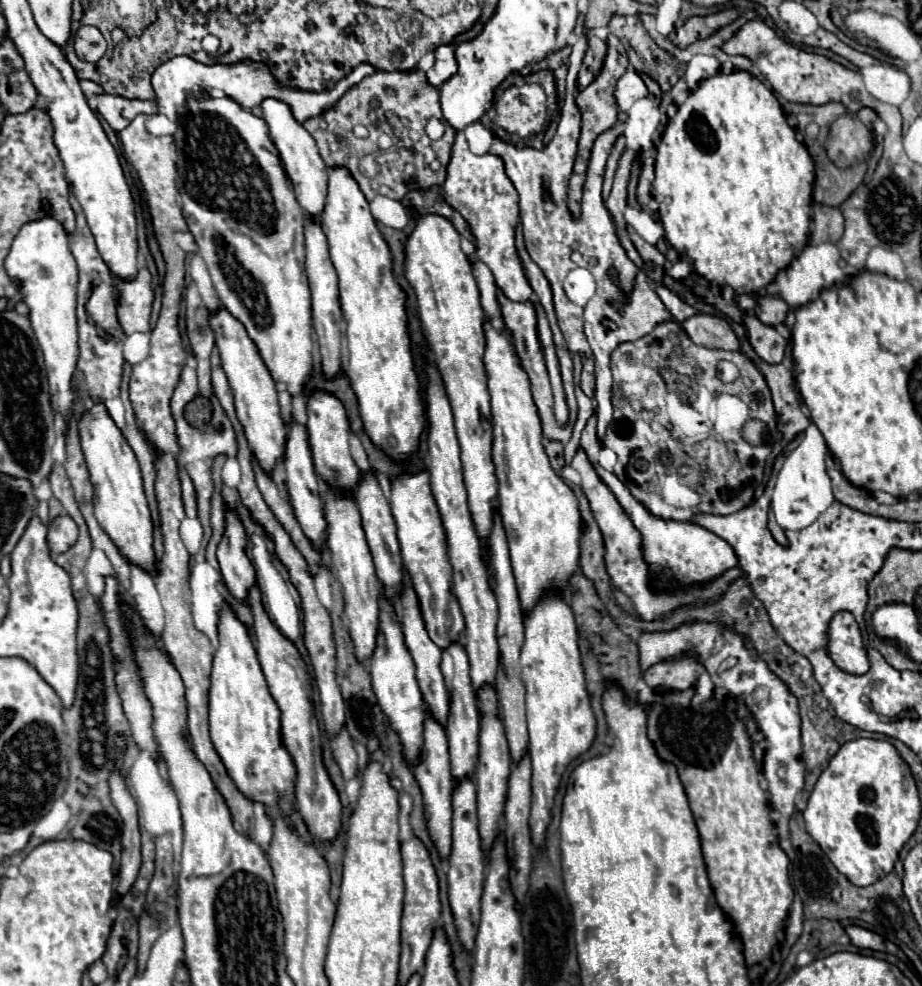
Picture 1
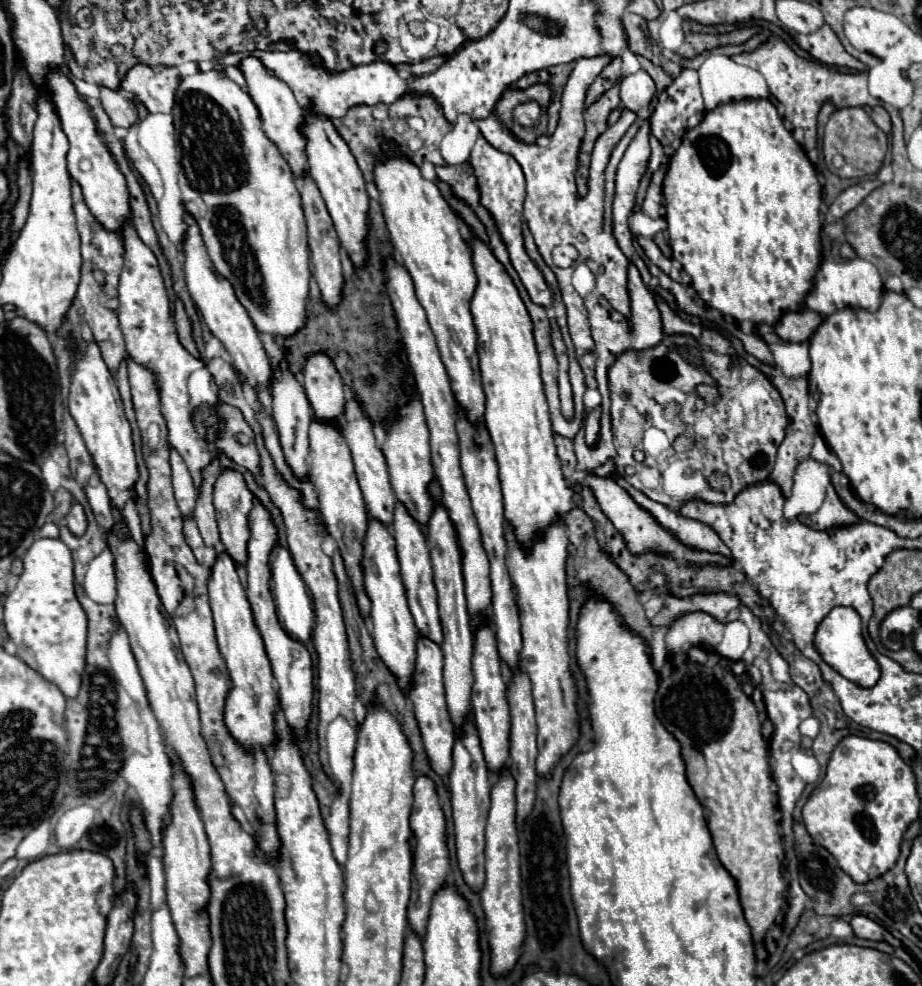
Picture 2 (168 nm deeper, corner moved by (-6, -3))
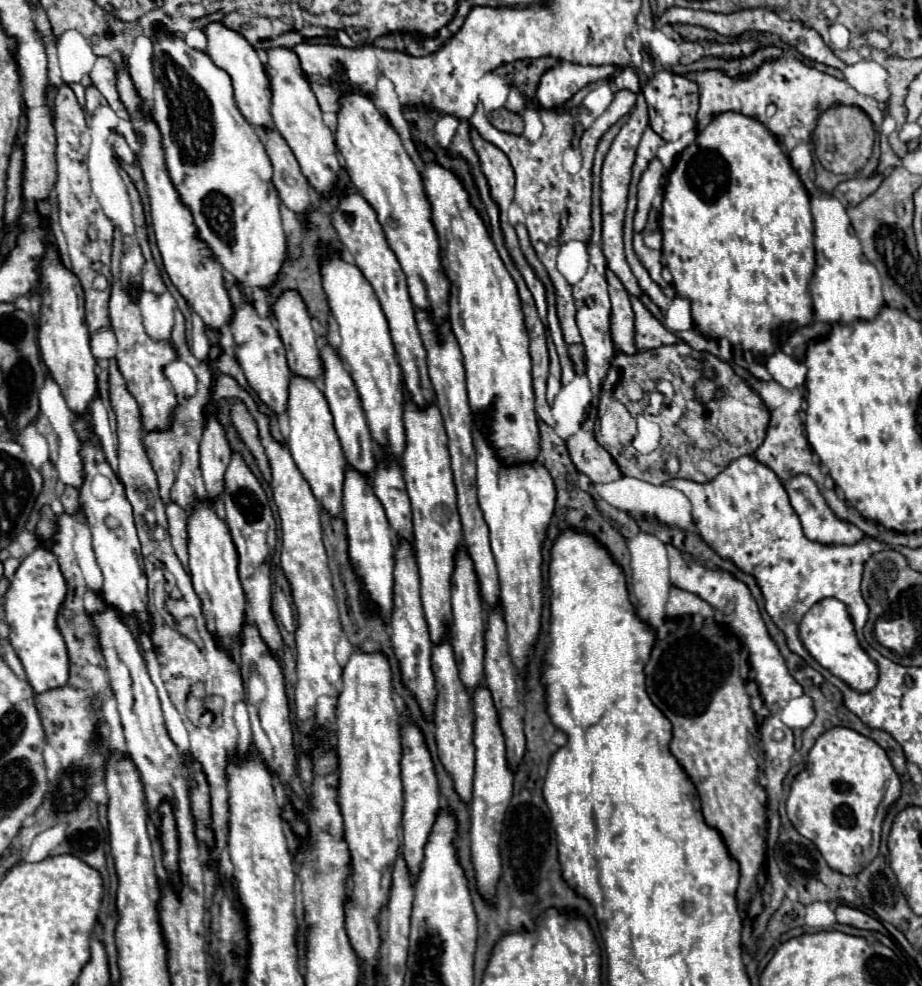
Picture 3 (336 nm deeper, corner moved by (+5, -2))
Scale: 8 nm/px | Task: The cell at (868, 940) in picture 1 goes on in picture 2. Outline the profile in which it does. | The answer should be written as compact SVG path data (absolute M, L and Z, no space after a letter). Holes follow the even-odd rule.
M852 916L852 918L850 918L850 926L852 926L852 930L854 930L854 934L856 934L858 938L882 940L884 928L882 928L878 922L870 920L868 916Z

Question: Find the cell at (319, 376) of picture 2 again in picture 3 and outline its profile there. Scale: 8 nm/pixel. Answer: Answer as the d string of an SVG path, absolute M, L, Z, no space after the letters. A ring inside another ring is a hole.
M287 291L273 305L273 311L275 311L275 319L277 319L279 337L285 345L285 351L287 351L287 363L289 363L291 373L297 377L319 381L323 377L323 361L321 361L321 351L315 343L315 331L311 327L311 317L307 313L303 299L295 291Z

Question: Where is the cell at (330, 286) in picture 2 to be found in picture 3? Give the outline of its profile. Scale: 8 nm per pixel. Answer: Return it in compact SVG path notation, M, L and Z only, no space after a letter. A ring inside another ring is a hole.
M267 129L263 141L267 155L273 163L273 183L279 191L283 205L297 215L311 213L313 207L309 197L309 185L289 145L285 143L285 139L281 139L281 135L275 129Z

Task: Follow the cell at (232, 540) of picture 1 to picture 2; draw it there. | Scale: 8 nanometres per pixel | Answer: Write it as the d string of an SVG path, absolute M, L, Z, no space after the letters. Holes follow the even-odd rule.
M224 468L214 484L214 508L216 508L216 520L220 528L220 538L226 546L226 552L238 562L246 564L246 546L250 538L248 530L248 512L252 510L252 492L248 490L244 476L238 470Z

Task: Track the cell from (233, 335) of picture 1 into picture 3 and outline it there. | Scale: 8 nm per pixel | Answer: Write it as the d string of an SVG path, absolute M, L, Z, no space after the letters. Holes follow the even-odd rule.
M125 67L119 69L117 73L117 87L123 105L129 109L131 121L137 129L141 151L139 151L139 163L143 167L143 177L147 183L149 199L151 199L151 219L153 219L153 229L157 237L157 245L163 257L165 271L171 279L171 283L179 289L179 293L185 297L185 301L195 309L195 313L203 319L205 327L221 333L223 325L229 325L233 319L233 305L229 299L229 293L225 289L225 279L223 279L223 269L221 265L209 255L209 249L205 243L197 239L197 231L193 227L193 217L189 215L189 209L181 203L169 175L165 169L165 159L163 159L163 149L161 149L161 133L151 119L151 115L143 113L141 107L141 97L127 73Z

